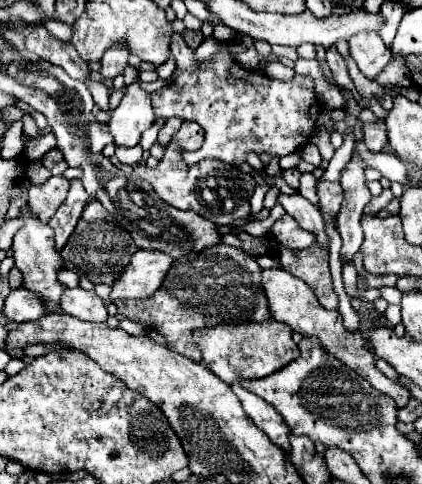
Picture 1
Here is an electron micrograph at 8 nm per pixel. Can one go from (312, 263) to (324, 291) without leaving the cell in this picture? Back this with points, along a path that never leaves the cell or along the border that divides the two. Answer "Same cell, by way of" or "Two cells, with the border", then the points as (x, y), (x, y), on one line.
Same cell, by way of (316, 275)

